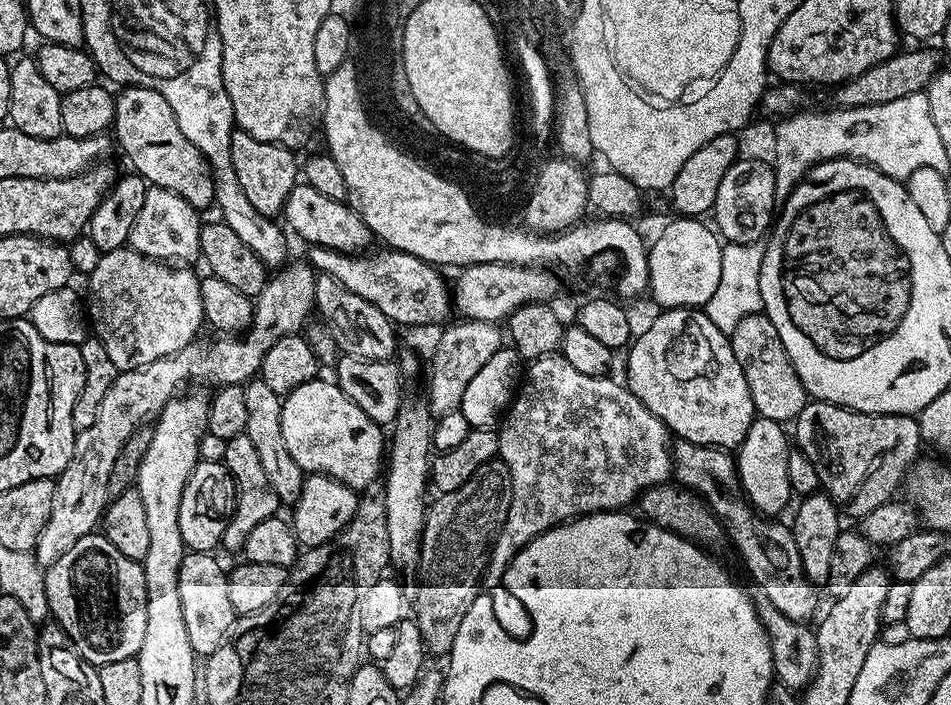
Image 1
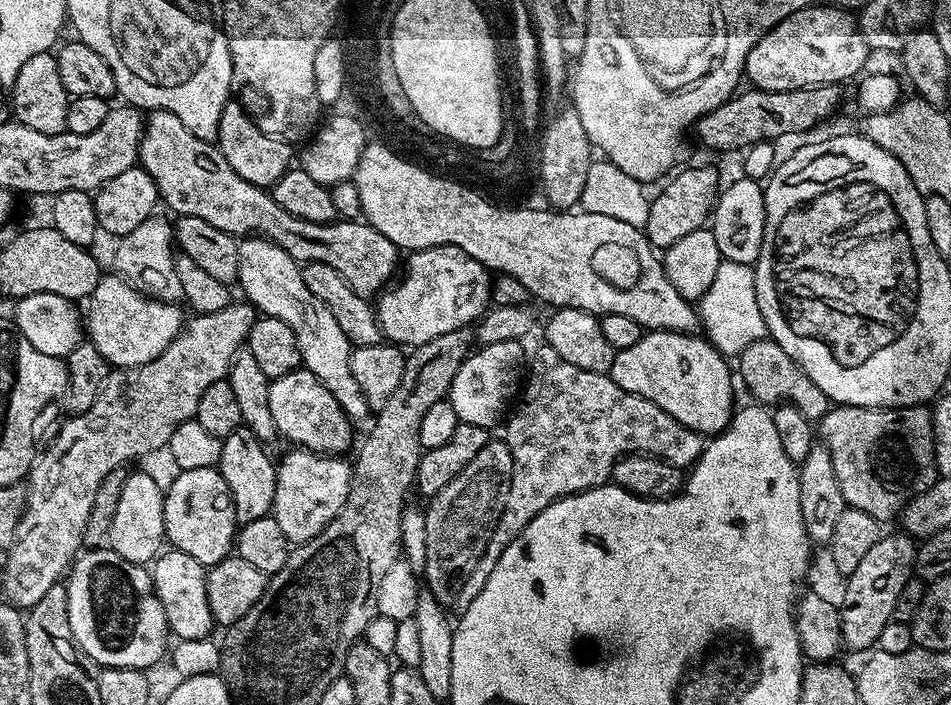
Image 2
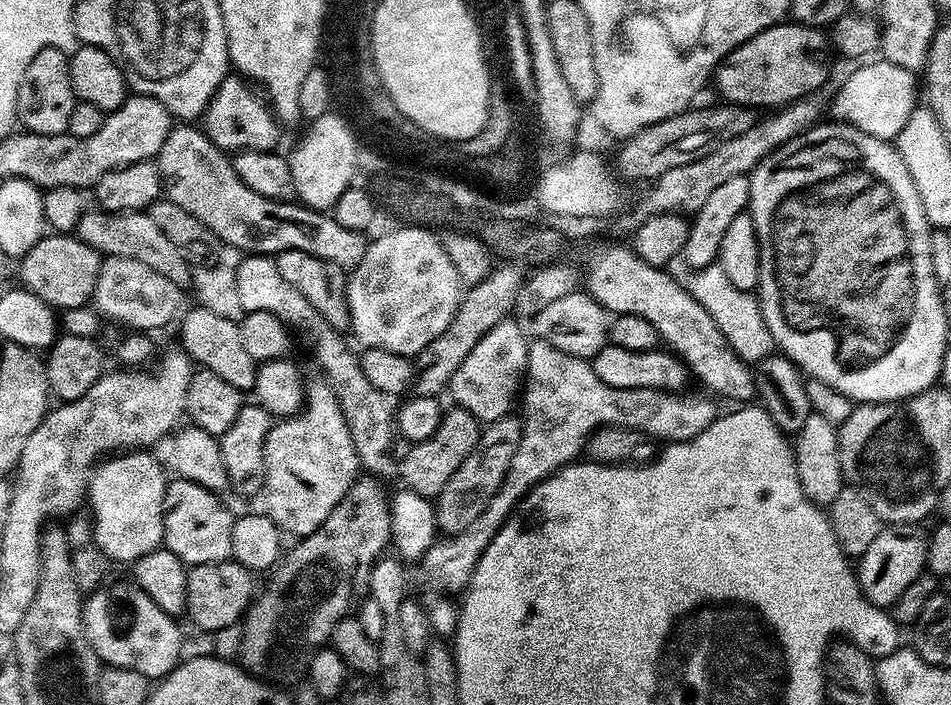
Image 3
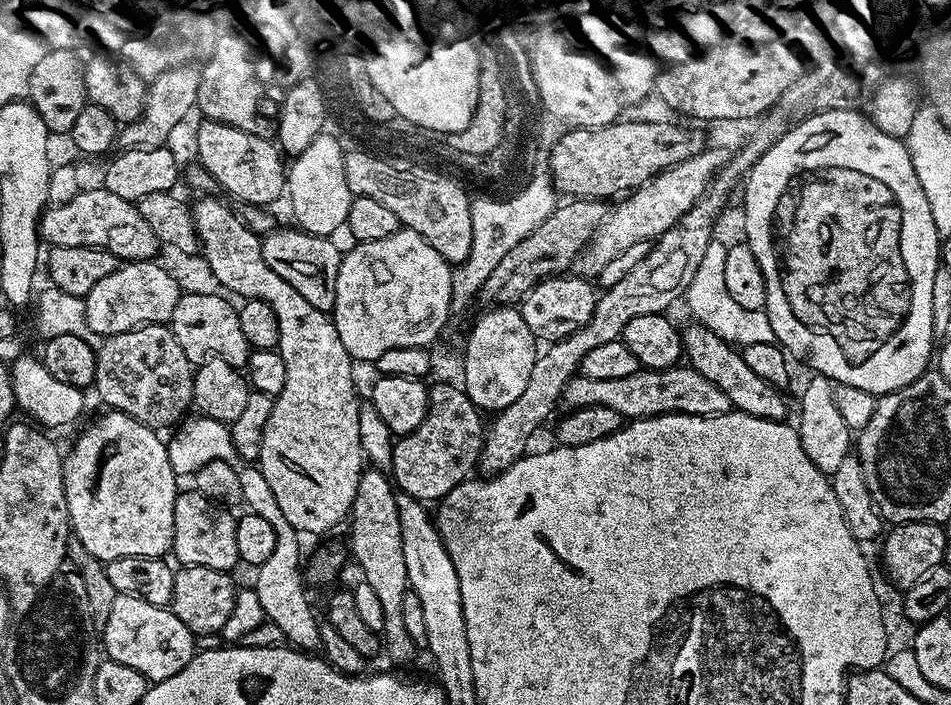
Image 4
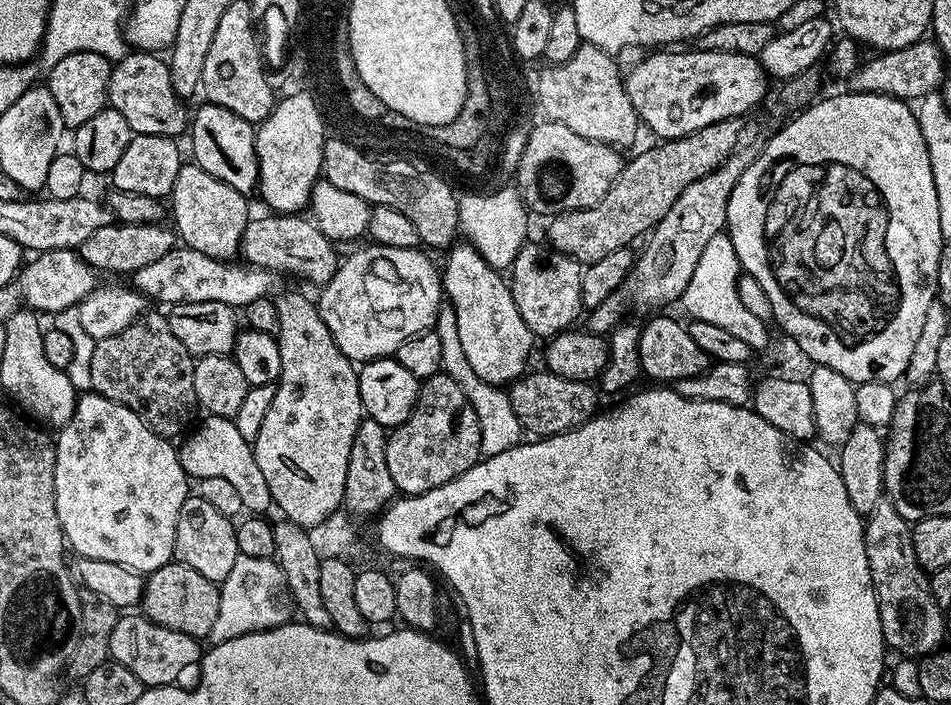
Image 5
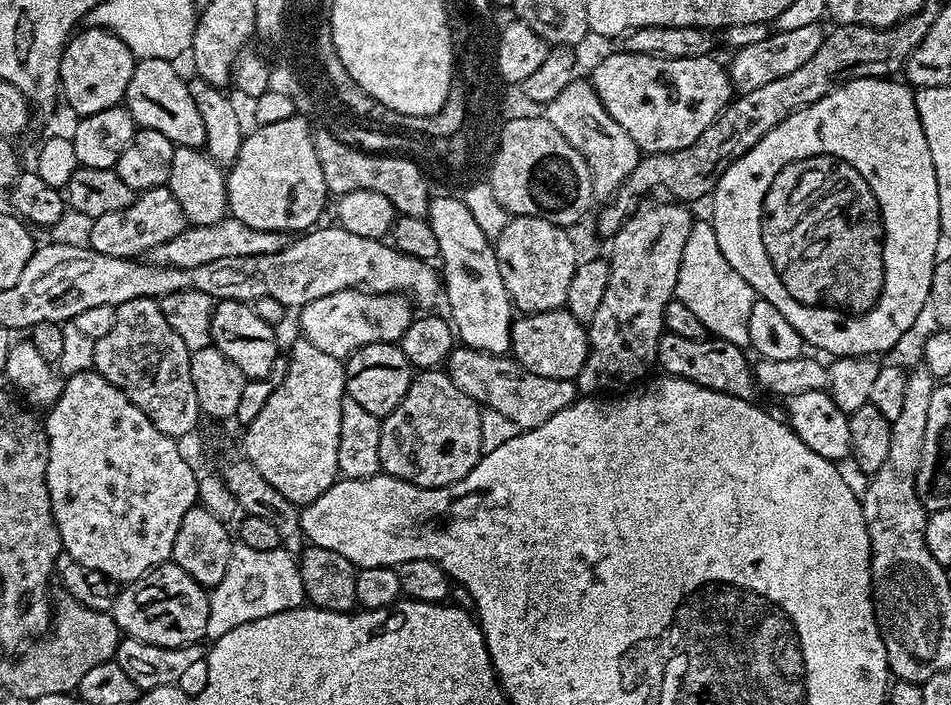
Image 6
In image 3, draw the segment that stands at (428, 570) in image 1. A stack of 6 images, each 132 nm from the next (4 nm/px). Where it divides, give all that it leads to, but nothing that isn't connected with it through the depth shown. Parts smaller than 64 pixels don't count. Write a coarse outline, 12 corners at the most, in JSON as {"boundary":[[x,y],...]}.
{"boundary":[[512,414],[435,497],[445,537],[466,530],[498,494],[522,438]]}

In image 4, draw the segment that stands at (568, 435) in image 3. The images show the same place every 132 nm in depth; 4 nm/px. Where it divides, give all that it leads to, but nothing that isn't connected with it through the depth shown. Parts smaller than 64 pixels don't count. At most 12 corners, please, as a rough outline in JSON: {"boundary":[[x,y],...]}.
{"boundary":[[690,366],[626,378],[575,375],[569,409],[625,418],[721,416],[730,398]]}

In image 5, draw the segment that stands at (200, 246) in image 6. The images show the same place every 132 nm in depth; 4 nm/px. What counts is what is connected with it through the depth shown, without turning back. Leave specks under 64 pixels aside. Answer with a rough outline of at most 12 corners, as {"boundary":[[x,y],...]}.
{"boundary":[[304,214],[249,219],[251,267],[330,282],[333,241]]}

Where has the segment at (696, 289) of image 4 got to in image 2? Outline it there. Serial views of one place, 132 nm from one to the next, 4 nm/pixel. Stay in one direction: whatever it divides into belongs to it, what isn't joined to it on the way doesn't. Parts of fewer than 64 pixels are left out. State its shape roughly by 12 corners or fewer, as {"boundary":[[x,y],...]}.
{"boundary":[[721,259],[698,301],[726,358],[768,336],[753,265]]}

